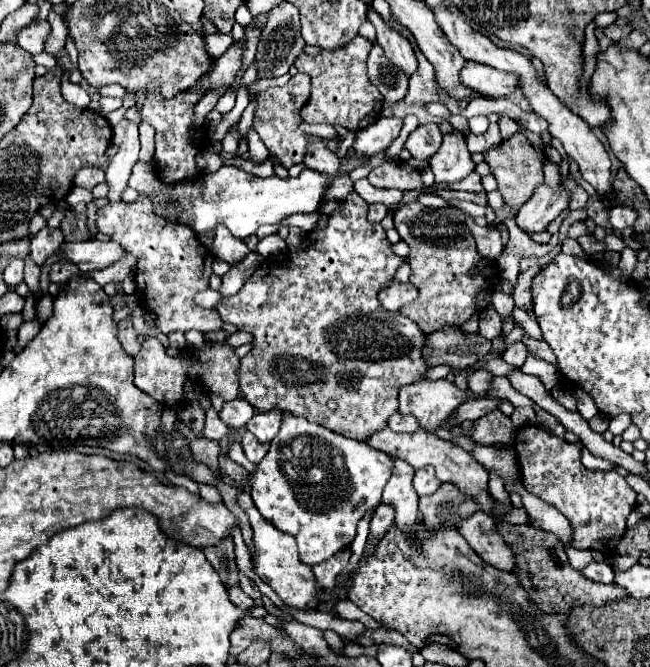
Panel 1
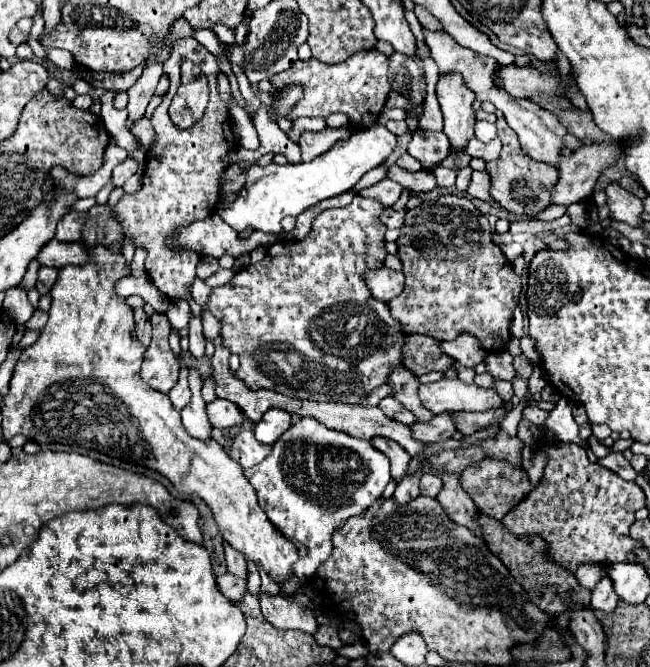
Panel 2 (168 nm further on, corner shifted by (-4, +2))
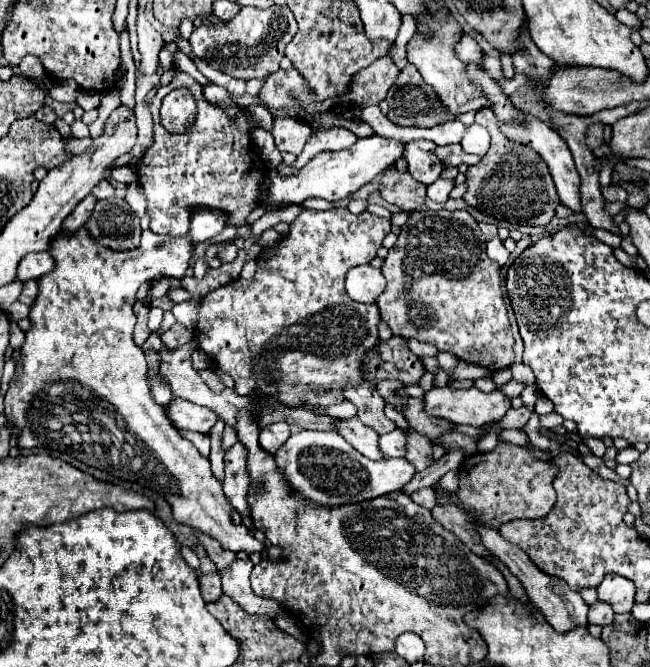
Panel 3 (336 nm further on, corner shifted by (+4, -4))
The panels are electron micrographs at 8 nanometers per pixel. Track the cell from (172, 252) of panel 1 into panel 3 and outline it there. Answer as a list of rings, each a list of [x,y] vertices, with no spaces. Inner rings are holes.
[[[165,44],[161,50],[161,64],[165,70],[175,70],[175,78],[169,86],[159,88],[149,102],[149,110],[155,122],[155,142],[143,156],[143,168],[139,168],[139,182],[147,196],[147,214],[151,216],[151,230],[159,234],[183,236],[190,228],[191,206],[207,204],[211,208],[223,210],[229,216],[229,226],[243,226],[245,218],[261,202],[263,170],[255,168],[255,152],[251,148],[251,130],[261,124],[247,110],[239,110],[235,118],[225,114],[219,106],[209,104],[203,98],[201,84],[197,84],[189,74],[173,66],[173,54],[179,48],[175,44]],[[173,88],[189,88],[197,102],[197,116],[185,134],[171,134],[159,122],[159,108],[165,94]]]

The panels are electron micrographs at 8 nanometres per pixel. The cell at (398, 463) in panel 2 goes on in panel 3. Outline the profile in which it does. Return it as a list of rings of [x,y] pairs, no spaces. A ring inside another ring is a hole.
[[[357,416],[349,420],[335,420],[333,428],[363,456],[371,460],[383,458],[383,454],[379,454],[379,434],[373,428],[365,426]]]

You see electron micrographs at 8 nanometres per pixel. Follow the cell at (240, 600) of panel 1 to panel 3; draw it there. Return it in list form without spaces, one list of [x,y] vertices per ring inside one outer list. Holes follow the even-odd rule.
[[[199,574],[199,588],[201,588],[201,596],[205,602],[215,602],[221,596],[221,582],[219,582],[219,574]]]

